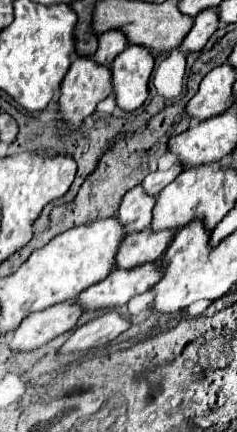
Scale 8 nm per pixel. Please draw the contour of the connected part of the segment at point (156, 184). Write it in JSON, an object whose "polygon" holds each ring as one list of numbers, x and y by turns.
{"polygon":[[174,163,168,171,154,171,154,173,150,173,148,177,144,177,144,181,140,183,142,187,144,187,144,191,146,193,150,193,150,195,158,195,168,183,172,183,176,177,178,177,178,173,182,173,184,171,184,167,182,165,178,165,178,163]]}

